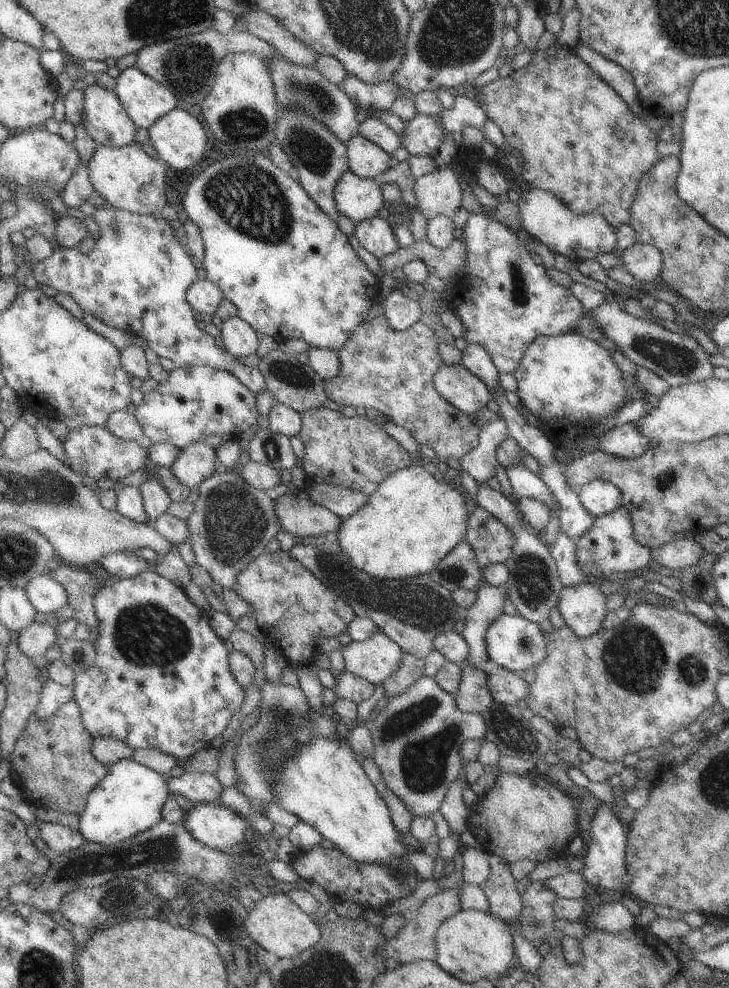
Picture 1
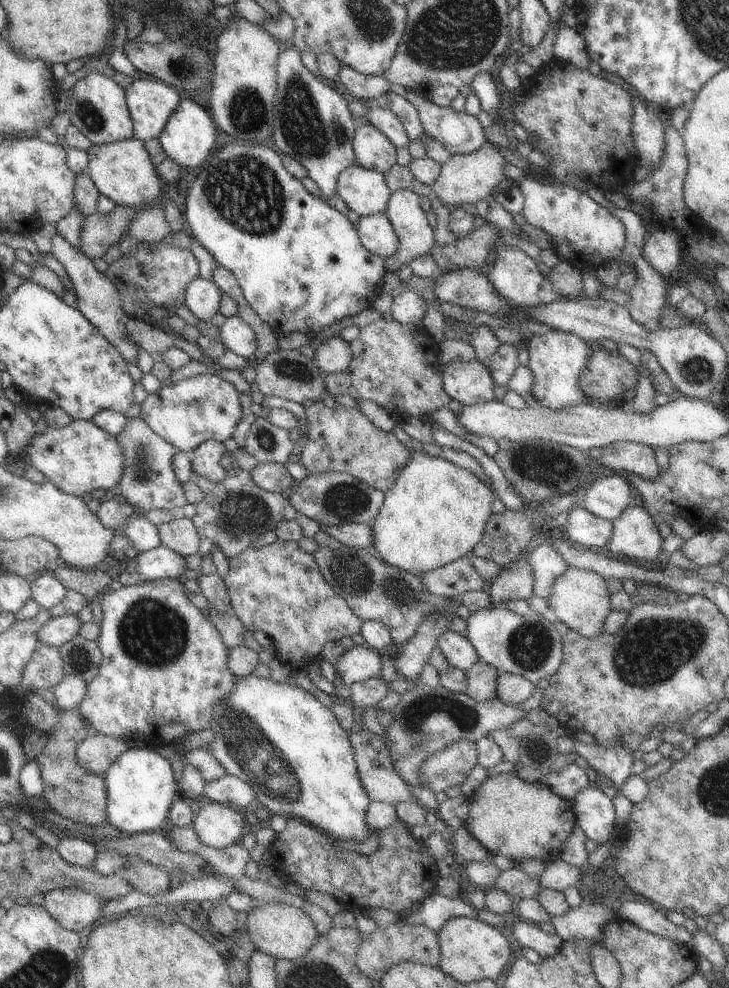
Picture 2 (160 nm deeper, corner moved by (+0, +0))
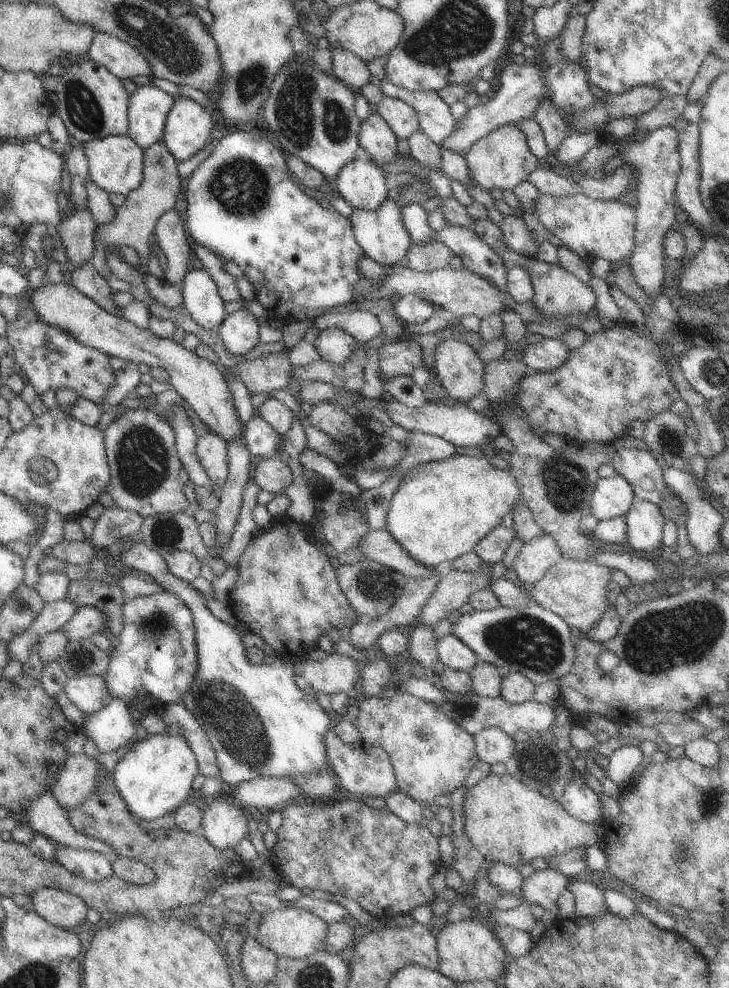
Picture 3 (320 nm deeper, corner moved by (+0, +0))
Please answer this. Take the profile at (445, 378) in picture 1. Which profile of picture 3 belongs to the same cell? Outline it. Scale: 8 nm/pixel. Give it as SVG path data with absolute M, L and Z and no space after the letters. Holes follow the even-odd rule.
M448 338L439 343L433 353L435 360L432 372L447 390L452 402L468 402L470 398L483 390L485 364L477 355L477 351L468 343Z

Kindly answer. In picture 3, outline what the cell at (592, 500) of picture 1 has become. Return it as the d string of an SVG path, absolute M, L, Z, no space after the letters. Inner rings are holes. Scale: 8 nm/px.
M623 476L600 478L591 498L591 514L599 521L626 515L635 500L633 488Z

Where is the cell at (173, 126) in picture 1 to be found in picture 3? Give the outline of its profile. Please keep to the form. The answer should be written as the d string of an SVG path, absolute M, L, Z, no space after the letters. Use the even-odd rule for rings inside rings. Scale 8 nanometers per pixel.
M192 98L175 99L167 116L162 140L181 163L198 154L211 142L216 123L209 108L203 108Z

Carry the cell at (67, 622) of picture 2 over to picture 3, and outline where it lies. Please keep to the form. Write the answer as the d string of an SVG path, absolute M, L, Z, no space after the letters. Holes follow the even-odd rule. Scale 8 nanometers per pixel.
M95 606L80 607L62 628L69 641L91 639L110 626L110 616Z

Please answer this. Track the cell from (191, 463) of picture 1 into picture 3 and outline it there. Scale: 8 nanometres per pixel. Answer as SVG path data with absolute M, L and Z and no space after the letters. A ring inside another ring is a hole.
M210 430L199 437L196 445L198 458L208 478L220 488L227 481L229 475L227 445L221 436Z

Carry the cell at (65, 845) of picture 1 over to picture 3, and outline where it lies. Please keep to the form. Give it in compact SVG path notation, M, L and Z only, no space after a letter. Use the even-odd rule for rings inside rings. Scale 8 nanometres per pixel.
M65 847L57 850L56 855L65 869L84 877L88 882L103 881L114 874L105 854L95 850Z

